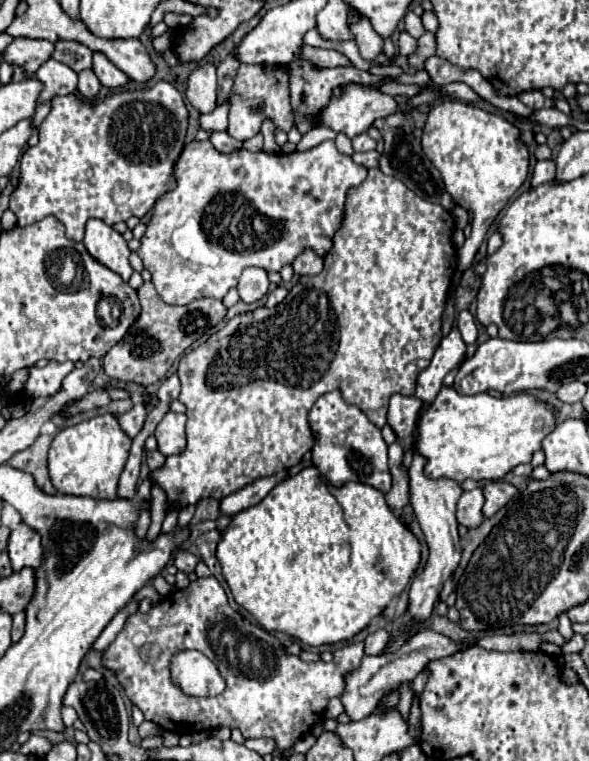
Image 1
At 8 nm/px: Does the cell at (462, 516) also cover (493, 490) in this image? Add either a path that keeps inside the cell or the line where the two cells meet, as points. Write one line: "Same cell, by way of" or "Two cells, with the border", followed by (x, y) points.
Two cells, with the border (479, 486), (483, 490), (484, 495), (484, 505), (482, 508), (484, 518)

